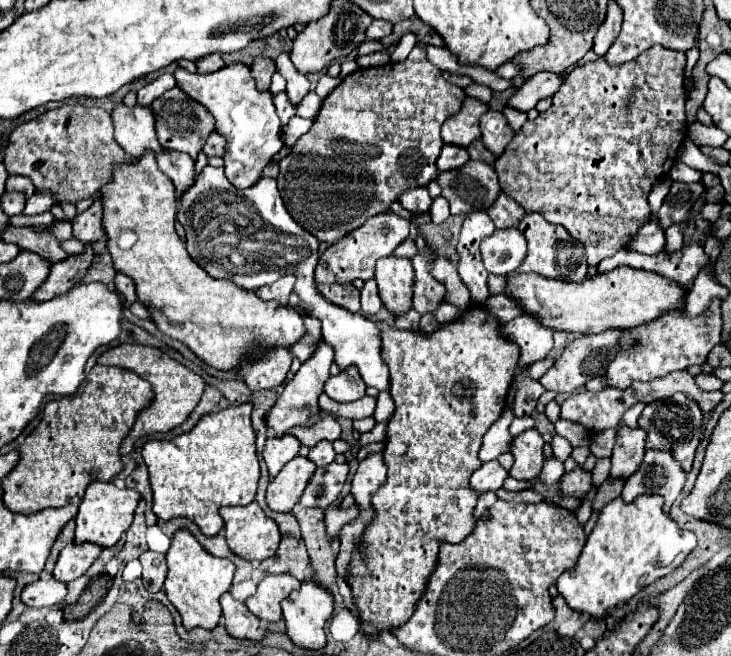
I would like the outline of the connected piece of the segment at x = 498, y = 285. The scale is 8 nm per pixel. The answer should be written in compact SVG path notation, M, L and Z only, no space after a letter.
M489 274L488 276L488 291L490 296L498 295L504 292L506 287L506 276Z

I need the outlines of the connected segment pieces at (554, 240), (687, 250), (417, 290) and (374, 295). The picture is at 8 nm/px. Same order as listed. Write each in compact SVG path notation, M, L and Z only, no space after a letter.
M526 213L520 227L518 227L526 241L528 241L528 253L518 267L520 273L538 273L548 279L564 279L564 281L584 281L588 277L588 263L584 257L584 247L568 235L568 231L562 225L548 223L540 213Z
M684 243L674 253L658 253L656 257L648 257L636 251L618 251L612 257L603 259L597 266L598 273L608 273L616 267L628 265L634 269L644 269L658 273L676 281L682 289L690 291L696 275L710 265L710 257L704 253L704 247L698 243Z
M428 247L424 253L418 253L412 259L416 271L416 285L414 285L414 309L420 315L434 315L438 305L444 301L444 285L440 285L430 273L428 263L432 261L432 249Z
M368 279L368 281L364 283L364 289L362 289L360 293L362 293L362 309L360 309L360 313L364 313L366 317L376 315L376 313L382 309L382 301L380 301L380 297L378 297L376 281L374 281L374 279Z

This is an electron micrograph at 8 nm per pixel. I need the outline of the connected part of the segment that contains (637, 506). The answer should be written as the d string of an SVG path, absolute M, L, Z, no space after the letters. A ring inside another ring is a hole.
M644 495L644 497L638 497L634 503L624 503L622 499L614 499L612 503L608 503L608 507L602 509L602 513L598 515L596 527L592 529L574 569L566 571L556 581L558 593L560 593L560 597L564 597L564 601L570 609L574 609L578 613L586 613L594 621L602 621L608 615L608 609L616 607L618 603L630 601L638 591L652 585L660 577L670 575L676 567L680 567L684 563L684 559L696 547L696 537L690 531L680 531L680 527L670 519L670 515L666 515L662 511L662 505L664 505L662 497ZM666 555L674 557L674 559L668 561L668 565L660 565L660 559L666 559Z

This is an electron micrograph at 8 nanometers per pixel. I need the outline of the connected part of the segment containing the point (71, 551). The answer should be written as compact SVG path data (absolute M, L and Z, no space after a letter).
M88 543L88 545L66 545L58 557L58 563L52 571L54 579L56 581L62 581L62 583L70 583L78 577L82 577L88 567L96 561L96 557L100 555L100 547Z

